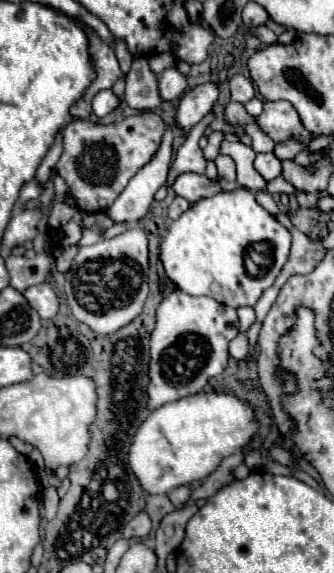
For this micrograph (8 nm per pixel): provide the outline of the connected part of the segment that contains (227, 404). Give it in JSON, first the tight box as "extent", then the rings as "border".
{"extent":[129,389,259,495],"border":[[[203,389],[197,395],[179,399],[177,403],[165,403],[165,405],[157,407],[137,429],[137,433],[131,441],[131,447],[129,447],[129,463],[131,463],[131,469],[135,471],[137,479],[141,481],[141,487],[147,493],[165,495],[175,487],[189,485],[193,481],[201,481],[201,479],[209,477],[225,457],[237,453],[245,445],[249,445],[253,441],[253,437],[257,435],[257,431],[259,431],[259,421],[255,417],[253,407],[247,401],[239,399],[231,391]]]}

